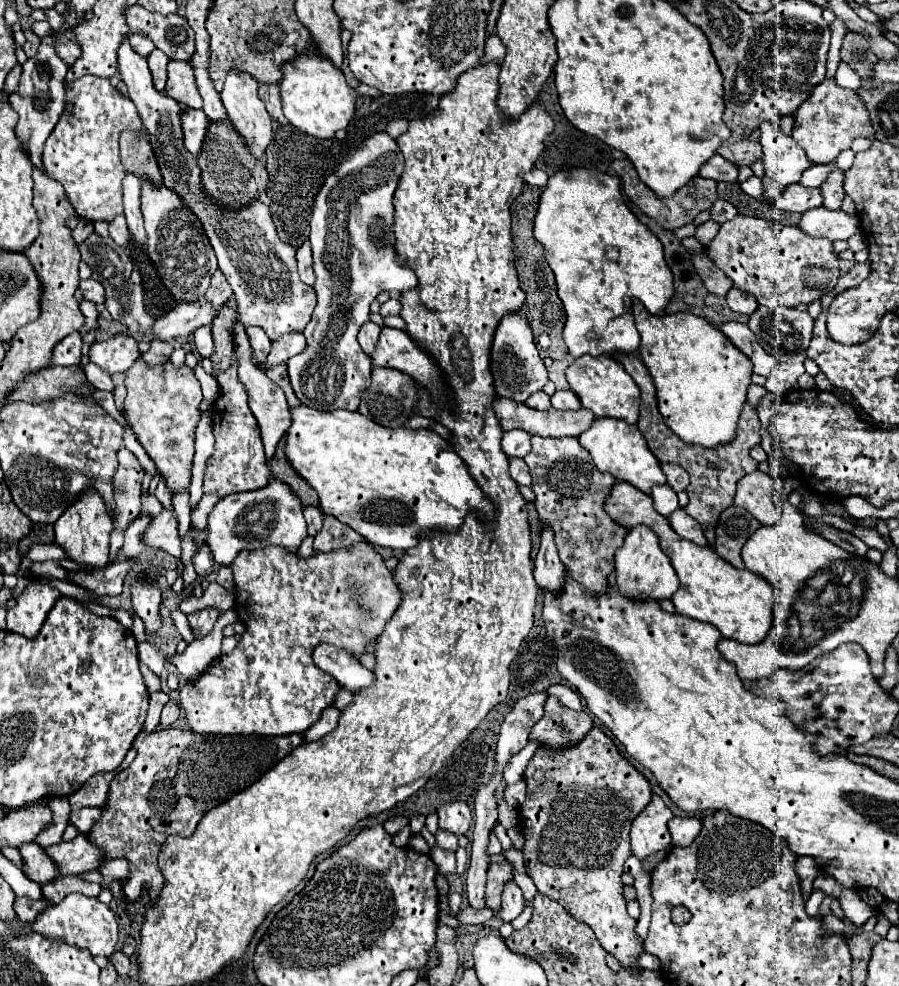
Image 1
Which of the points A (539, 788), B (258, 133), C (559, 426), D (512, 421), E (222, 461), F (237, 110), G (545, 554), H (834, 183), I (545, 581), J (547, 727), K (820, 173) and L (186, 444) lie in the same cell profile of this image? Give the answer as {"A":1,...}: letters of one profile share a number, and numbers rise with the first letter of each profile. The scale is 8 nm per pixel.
{"A":1,"B":2,"C":3,"D":3,"E":4,"F":2,"G":5,"H":6,"I":5,"J":7,"K":8,"L":9}

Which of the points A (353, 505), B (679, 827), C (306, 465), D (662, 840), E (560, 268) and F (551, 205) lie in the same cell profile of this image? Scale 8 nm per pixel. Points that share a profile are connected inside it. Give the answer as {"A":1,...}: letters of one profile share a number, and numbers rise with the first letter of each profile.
{"A":1,"B":2,"C":1,"D":3,"E":4,"F":4}

